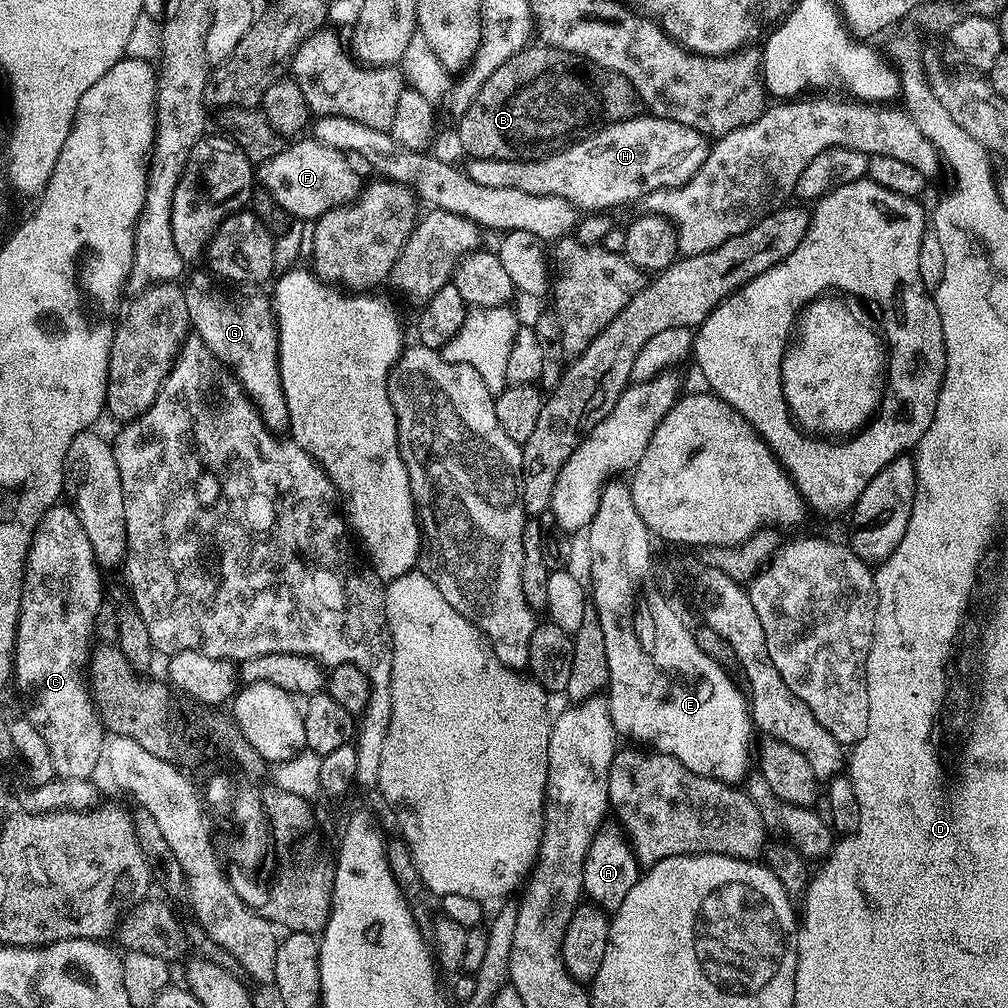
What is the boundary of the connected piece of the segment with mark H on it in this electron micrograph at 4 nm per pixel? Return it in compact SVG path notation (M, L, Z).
M651 114L607 124L588 135L552 156L527 160L469 159L464 171L482 186L562 197L581 211L604 212L656 190L684 185L701 168L709 150L707 139L692 127Z

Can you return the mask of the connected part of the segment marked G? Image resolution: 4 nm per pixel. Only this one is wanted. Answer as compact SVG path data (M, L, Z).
M196 272L192 277L189 275L188 284L183 285L191 331L200 336L202 342L206 342L208 349L232 369L232 373L259 410L267 428L277 434L283 433L288 428L290 410L286 410L286 394L282 394L280 366L276 359L276 313L272 310L272 301L267 295L227 296L226 293L212 288L213 277L205 272Z

